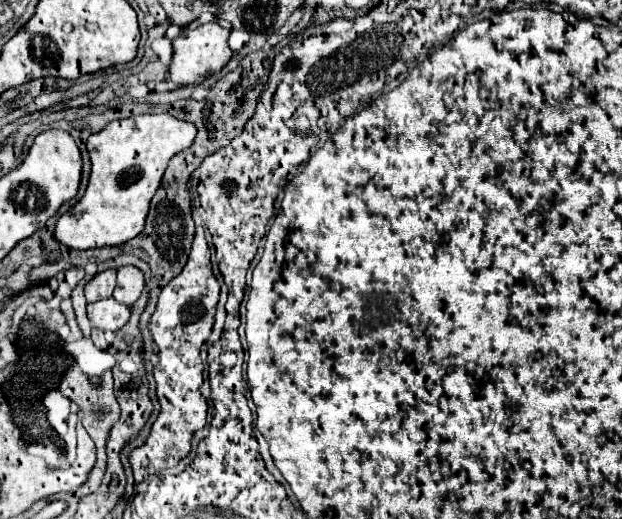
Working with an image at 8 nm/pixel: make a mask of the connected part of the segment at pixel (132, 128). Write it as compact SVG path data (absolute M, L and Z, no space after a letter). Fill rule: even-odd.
M142 114L110 122L86 142L90 154L90 178L84 196L58 218L56 242L90 250L126 244L144 230L150 200L160 186L168 160L188 148L196 136L196 126L168 114Z

